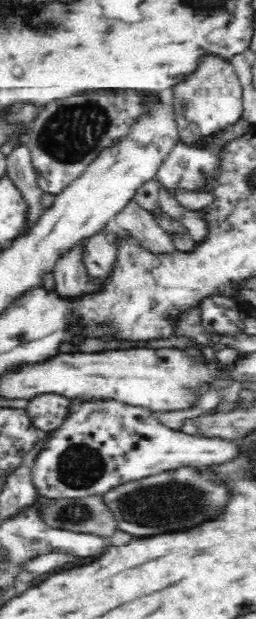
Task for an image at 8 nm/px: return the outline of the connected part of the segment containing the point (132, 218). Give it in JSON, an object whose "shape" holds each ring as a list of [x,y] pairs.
{"shape":[[[134,200],[112,220],[112,224],[133,233],[140,242],[138,248],[150,254],[172,256],[179,251],[173,237],[160,226],[159,219]]]}

